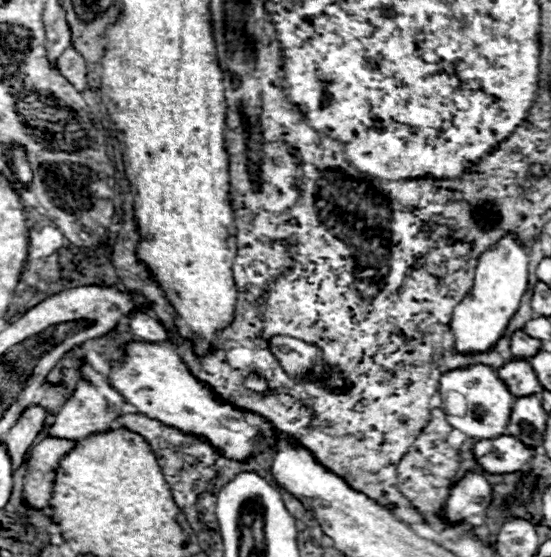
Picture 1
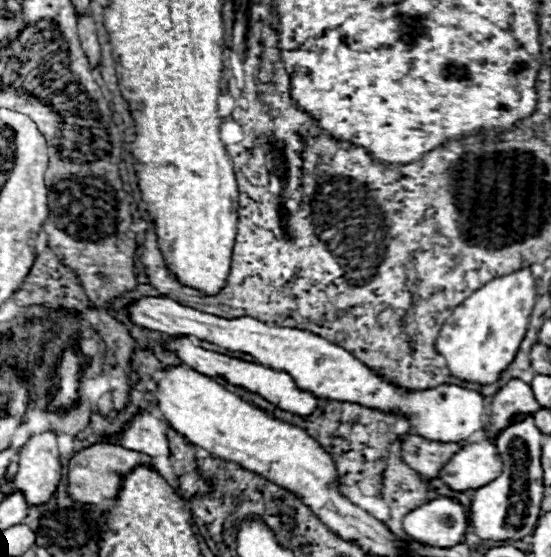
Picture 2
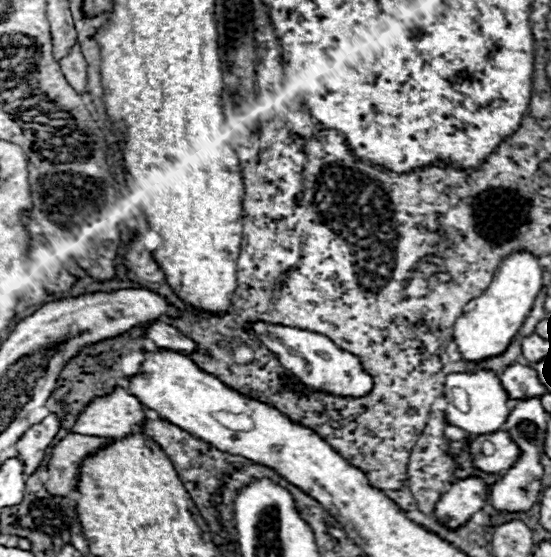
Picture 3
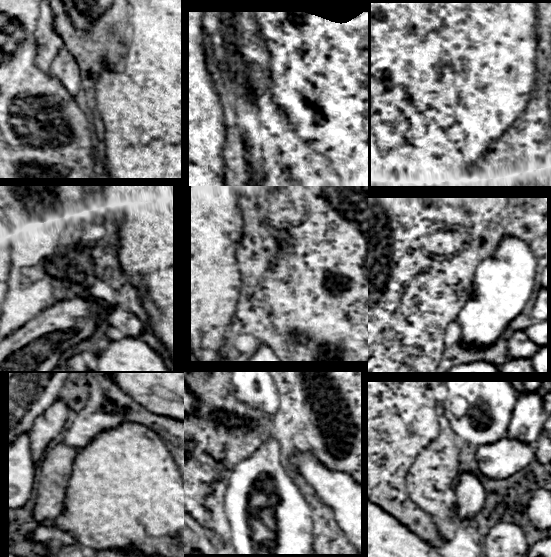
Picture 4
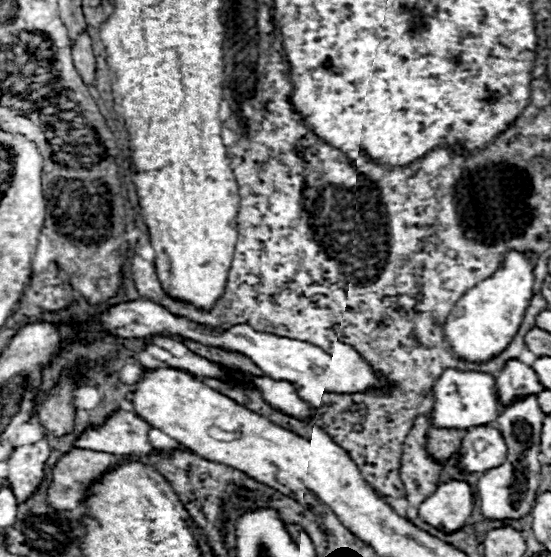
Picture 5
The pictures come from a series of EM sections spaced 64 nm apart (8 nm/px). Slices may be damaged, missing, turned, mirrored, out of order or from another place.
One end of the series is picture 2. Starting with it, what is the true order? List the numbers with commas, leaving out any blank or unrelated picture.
2, 5, 3, 1, 4

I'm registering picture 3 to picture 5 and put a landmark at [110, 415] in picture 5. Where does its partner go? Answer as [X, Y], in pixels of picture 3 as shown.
[118, 402]

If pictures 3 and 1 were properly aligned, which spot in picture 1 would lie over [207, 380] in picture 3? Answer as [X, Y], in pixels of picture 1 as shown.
[205, 383]

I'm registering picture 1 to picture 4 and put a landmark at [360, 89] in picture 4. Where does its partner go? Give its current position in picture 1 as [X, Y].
[366, 75]

